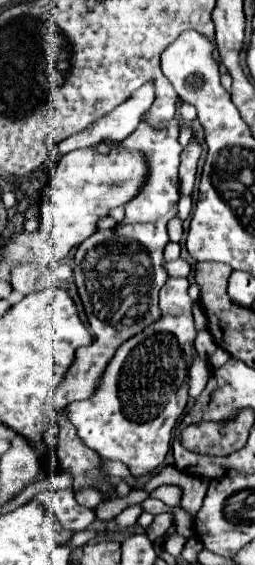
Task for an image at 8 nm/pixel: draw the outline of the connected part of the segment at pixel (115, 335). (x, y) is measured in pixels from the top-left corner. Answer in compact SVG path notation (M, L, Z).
M174 119L166 129L154 129L140 123L138 129L118 143L120 149L142 151L148 163L146 181L138 195L126 203L126 217L110 231L96 231L80 243L74 255L74 279L80 299L86 309L90 331L96 337L92 345L80 347L76 359L66 371L60 387L54 391L54 405L66 407L68 403L82 401L94 393L98 377L110 363L114 349L128 337L140 333L146 325L156 321L158 315L158 291L164 285L162 251L168 243L166 223L178 213L178 165L182 145L178 143L180 121Z

